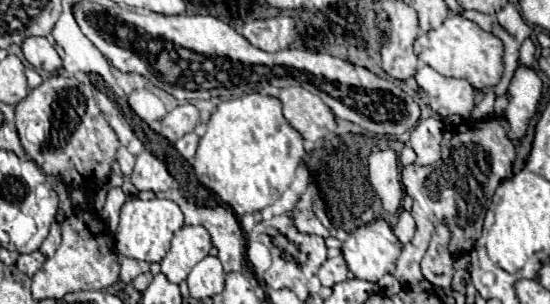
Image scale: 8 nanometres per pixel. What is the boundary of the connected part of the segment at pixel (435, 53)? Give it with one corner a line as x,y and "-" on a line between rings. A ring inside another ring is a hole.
448,16
440,28
418,34
418,38
414,42
414,54
418,56
420,62
428,64
430,68
440,72
442,76
464,78
476,90
496,86
500,82
502,70
504,70
502,42
494,34
482,30
478,24
474,24
462,16

